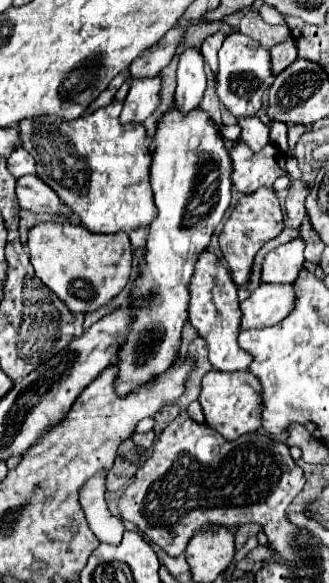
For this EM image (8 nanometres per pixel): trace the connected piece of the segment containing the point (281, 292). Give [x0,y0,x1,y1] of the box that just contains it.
[241,285,295,331]

